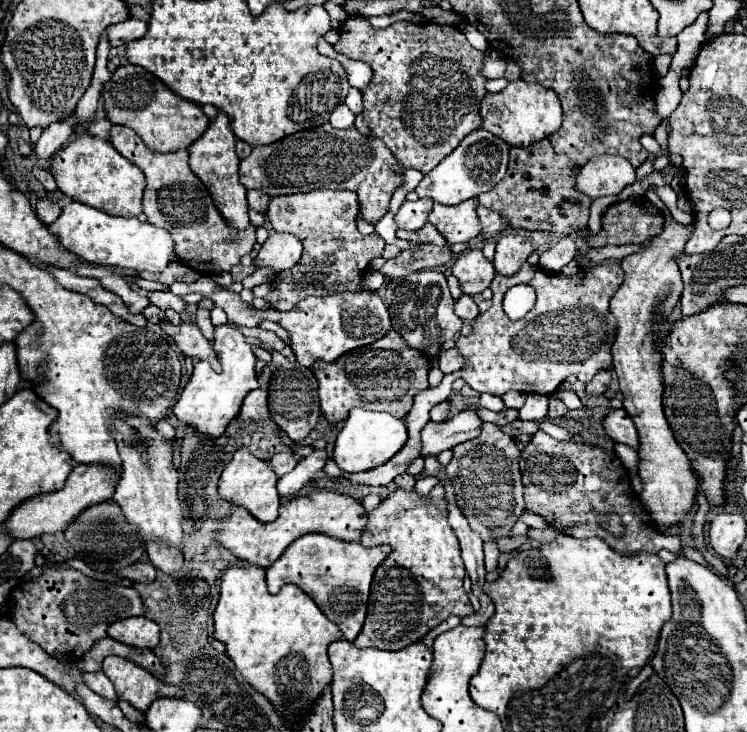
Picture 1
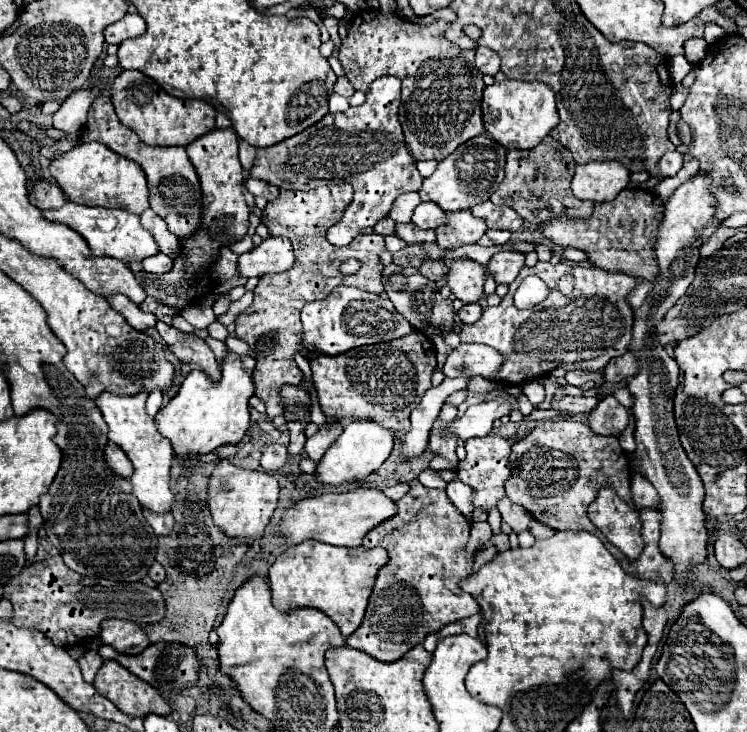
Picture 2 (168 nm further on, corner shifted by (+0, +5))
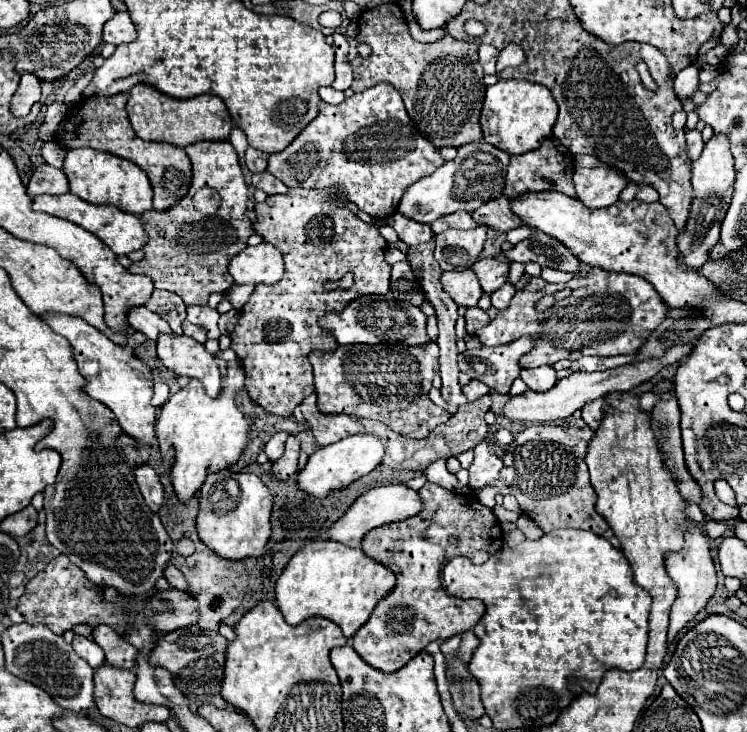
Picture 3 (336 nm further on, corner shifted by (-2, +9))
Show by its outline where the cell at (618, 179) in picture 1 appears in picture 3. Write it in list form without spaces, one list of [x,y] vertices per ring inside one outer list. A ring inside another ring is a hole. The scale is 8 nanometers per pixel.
[[[605,166],[577,168],[573,172],[573,184],[577,198],[587,208],[603,208],[619,200],[621,190],[627,186],[627,178]]]

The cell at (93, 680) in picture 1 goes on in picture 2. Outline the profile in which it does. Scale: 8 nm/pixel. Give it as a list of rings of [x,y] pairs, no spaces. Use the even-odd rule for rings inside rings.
[[[93,650],[85,652],[85,654],[79,658],[79,668],[81,668],[81,672],[83,672],[83,678],[85,678],[89,684],[93,684],[95,674],[97,674],[97,670],[101,668],[101,664],[103,664],[103,660],[101,660],[101,658],[97,656],[97,652],[93,652]]]

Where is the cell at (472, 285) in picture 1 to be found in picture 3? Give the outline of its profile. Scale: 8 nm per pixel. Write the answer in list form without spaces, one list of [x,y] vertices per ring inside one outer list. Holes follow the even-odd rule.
[[[471,270],[443,272],[441,286],[455,300],[457,306],[465,306],[465,308],[477,306],[481,294],[483,294],[479,288],[479,280],[475,280],[475,274]]]

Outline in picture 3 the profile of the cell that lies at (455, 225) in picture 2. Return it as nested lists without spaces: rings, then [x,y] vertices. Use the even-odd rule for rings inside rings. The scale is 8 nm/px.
[[[477,226],[473,230],[447,230],[435,240],[435,260],[439,262],[443,272],[471,268],[483,250],[485,238],[485,226]]]

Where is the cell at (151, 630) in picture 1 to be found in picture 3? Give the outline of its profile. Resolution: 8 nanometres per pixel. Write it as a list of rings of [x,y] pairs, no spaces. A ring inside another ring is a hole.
[[[101,624],[93,630],[93,640],[103,648],[105,652],[105,660],[111,666],[123,668],[123,670],[133,670],[135,666],[135,648],[131,644],[127,644],[123,640],[123,636],[119,636],[117,632],[113,632],[111,626]]]

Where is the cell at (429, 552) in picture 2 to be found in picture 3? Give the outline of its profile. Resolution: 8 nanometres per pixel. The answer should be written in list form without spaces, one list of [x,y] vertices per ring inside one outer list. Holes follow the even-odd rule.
[[[427,482],[419,490],[419,496],[423,498],[423,504],[425,504],[421,514],[417,514],[415,518],[407,518],[403,522],[393,522],[393,524],[379,526],[379,528],[367,532],[363,538],[363,546],[361,546],[361,550],[367,552],[369,558],[381,562],[383,566],[387,564],[387,568],[397,576],[397,588],[389,596],[385,596],[381,600],[381,604],[377,604],[369,622],[351,638],[355,652],[369,666],[379,668],[385,674],[403,668],[413,656],[417,656],[421,650],[425,650],[425,646],[429,642],[433,642],[433,640],[443,642],[455,634],[473,630],[473,626],[481,620],[485,606],[479,600],[455,600],[455,598],[451,598],[447,594],[445,582],[441,578],[443,568],[455,556],[465,556],[465,558],[473,560],[475,564],[483,564],[495,552],[499,552],[503,546],[503,532],[501,532],[497,516],[493,514],[493,510],[483,506],[479,500],[475,500],[471,496],[461,496],[461,494],[449,492],[433,482]],[[451,534],[459,536],[459,542],[455,546],[449,542]]]

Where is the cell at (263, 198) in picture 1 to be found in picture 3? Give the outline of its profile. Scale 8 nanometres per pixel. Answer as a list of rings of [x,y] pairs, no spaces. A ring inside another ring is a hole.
[[[269,172],[253,174],[253,186],[267,194],[287,194],[289,192],[289,188],[283,186],[279,180],[275,180],[275,176],[271,176]]]

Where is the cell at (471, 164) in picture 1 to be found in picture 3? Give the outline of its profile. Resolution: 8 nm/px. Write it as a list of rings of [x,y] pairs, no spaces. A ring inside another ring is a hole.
[[[483,140],[461,146],[457,150],[455,160],[445,162],[431,176],[417,180],[415,184],[411,184],[405,190],[397,212],[415,222],[421,222],[421,224],[431,224],[439,216],[447,216],[447,214],[453,214],[459,210],[473,212],[487,200],[501,196],[503,186],[505,186],[507,164],[509,164],[509,154],[503,154],[503,150],[497,150],[495,146],[491,146]]]

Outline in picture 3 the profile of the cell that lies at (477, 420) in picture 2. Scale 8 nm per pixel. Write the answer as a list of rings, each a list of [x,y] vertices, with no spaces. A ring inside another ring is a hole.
[[[675,344],[661,358],[651,358],[651,360],[643,360],[643,362],[635,362],[635,364],[625,364],[625,366],[605,370],[605,372],[591,372],[591,374],[573,372],[571,376],[561,378],[559,384],[555,384],[555,388],[551,388],[547,392],[527,390],[521,396],[513,396],[507,402],[507,408],[505,408],[503,414],[507,414],[507,418],[511,418],[511,420],[539,422],[539,424],[547,424],[547,422],[553,422],[553,420],[565,420],[565,418],[573,416],[573,412],[577,412],[585,402],[591,402],[595,398],[603,398],[603,396],[607,396],[609,392],[615,392],[615,390],[627,392],[627,390],[633,390],[635,386],[639,386],[643,382],[649,382],[661,368],[665,368],[669,364],[677,364],[685,356],[689,356],[691,348],[693,348],[693,344]]]

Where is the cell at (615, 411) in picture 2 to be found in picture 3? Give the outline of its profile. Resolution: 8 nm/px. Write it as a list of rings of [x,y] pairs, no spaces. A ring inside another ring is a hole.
[[[599,398],[599,400],[591,400],[587,402],[583,408],[581,408],[581,418],[587,422],[587,426],[591,426],[593,430],[597,430],[597,426],[601,424],[603,420],[603,404],[605,400]]]

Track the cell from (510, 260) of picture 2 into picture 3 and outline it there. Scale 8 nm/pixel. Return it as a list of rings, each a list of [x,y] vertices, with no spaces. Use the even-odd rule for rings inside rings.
[[[481,258],[477,260],[471,270],[475,272],[479,284],[481,284],[481,290],[485,294],[493,294],[495,290],[499,290],[505,282],[507,282],[507,276],[509,276],[509,266],[507,264],[501,264],[493,258]]]

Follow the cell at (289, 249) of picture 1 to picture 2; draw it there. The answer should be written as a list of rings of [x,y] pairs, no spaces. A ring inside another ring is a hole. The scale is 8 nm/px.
[[[269,236],[251,252],[239,256],[239,272],[245,278],[265,276],[271,272],[285,272],[293,266],[293,246],[283,236]]]

